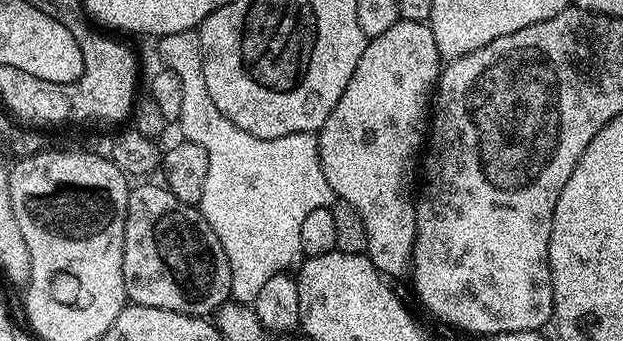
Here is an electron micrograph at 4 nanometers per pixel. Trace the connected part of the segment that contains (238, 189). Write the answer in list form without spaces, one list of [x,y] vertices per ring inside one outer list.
[[[193,28],[177,30],[177,34],[158,37],[157,44],[162,63],[172,68],[177,78],[181,78],[181,114],[177,127],[183,131],[182,139],[202,146],[209,158],[209,174],[205,178],[205,190],[198,207],[209,222],[213,234],[217,234],[225,250],[225,258],[229,258],[230,299],[239,304],[254,305],[257,294],[261,294],[261,286],[265,286],[265,282],[269,282],[275,273],[290,269],[290,264],[294,265],[300,259],[301,226],[305,217],[312,210],[331,208],[336,203],[336,194],[329,182],[325,182],[325,170],[321,170],[319,137],[309,132],[298,132],[285,138],[262,140],[253,134],[245,134],[245,130],[233,126],[233,122],[229,122],[229,118],[217,110],[213,98],[209,98],[198,31]]]

